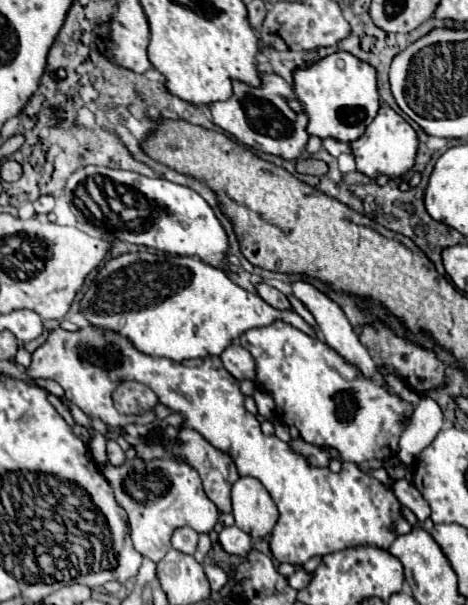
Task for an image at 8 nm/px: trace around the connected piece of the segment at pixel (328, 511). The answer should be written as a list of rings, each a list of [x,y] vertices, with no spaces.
[[[85,326],[79,332],[67,332],[67,330],[57,328],[51,332],[47,342],[33,352],[33,362],[27,372],[29,376],[35,376],[35,378],[55,380],[65,390],[65,396],[69,402],[79,406],[87,416],[101,418],[109,428],[123,428],[127,424],[153,424],[155,422],[155,414],[151,412],[119,414],[117,410],[113,410],[111,392],[117,388],[119,382],[139,380],[147,384],[149,388],[153,388],[159,396],[159,402],[173,408],[175,412],[179,412],[185,418],[183,426],[197,430],[215,448],[219,448],[221,452],[227,452],[233,458],[233,462],[237,464],[237,470],[241,476],[257,478],[265,486],[265,490],[271,494],[275,506],[279,508],[279,522],[275,524],[271,532],[271,540],[269,540],[271,556],[277,562],[305,564],[313,556],[337,552],[339,548],[349,548],[351,544],[375,544],[377,548],[387,550],[393,544],[393,540],[397,538],[393,524],[405,518],[403,516],[405,506],[399,502],[395,492],[389,486],[385,486],[383,482],[379,482],[377,478],[373,478],[371,474],[363,472],[359,464],[355,462],[343,462],[341,472],[331,472],[327,466],[323,468],[311,466],[303,454],[297,454],[287,442],[279,440],[277,436],[265,436],[261,432],[261,424],[257,422],[257,418],[249,414],[243,406],[245,396],[239,390],[239,380],[235,380],[223,368],[219,356],[207,356],[203,364],[199,366],[183,366],[167,358],[147,356],[131,348],[131,344],[127,344],[123,336],[115,336],[115,332],[99,332],[99,328],[91,328],[91,326]]]

